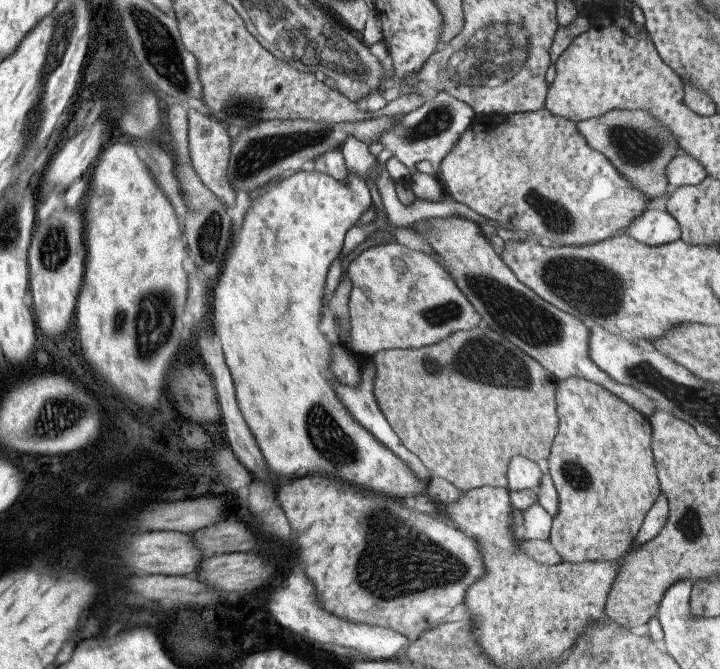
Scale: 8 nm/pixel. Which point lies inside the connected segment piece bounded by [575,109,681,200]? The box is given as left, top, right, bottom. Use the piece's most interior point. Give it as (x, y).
(638, 147)

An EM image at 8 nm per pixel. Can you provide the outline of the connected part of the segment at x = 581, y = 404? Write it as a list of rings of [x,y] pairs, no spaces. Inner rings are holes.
[[[571,376],[571,378],[557,381],[554,399],[555,412],[557,418],[559,418],[559,424],[556,426],[556,433],[553,437],[551,454],[547,456],[549,460],[546,459],[543,466],[548,472],[549,478],[557,493],[557,514],[551,518],[551,528],[547,541],[555,548],[557,556],[561,558],[561,563],[575,564],[583,561],[614,562],[635,545],[635,535],[641,526],[641,522],[643,522],[643,518],[645,518],[645,513],[651,508],[653,500],[657,500],[657,496],[659,496],[660,492],[650,445],[650,426],[649,422],[647,422],[648,417],[637,412],[637,410],[633,410],[631,406],[625,404],[624,400],[619,400],[618,396],[605,390],[601,385],[579,377]]]

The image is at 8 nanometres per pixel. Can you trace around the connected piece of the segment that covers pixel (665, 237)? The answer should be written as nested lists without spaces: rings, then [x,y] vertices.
[[[654,209],[641,212],[641,216],[632,220],[622,234],[649,246],[669,244],[680,238],[679,225],[675,219],[667,211]]]

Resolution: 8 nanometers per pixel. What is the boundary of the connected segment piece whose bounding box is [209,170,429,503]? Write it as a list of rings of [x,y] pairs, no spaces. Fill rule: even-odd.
[[[297,170],[276,185],[275,181],[278,180],[265,184],[267,192],[263,198],[261,195],[249,197],[240,228],[230,236],[219,276],[209,285],[213,300],[211,330],[219,336],[235,386],[237,408],[259,446],[270,473],[267,478],[273,478],[273,482],[293,480],[301,472],[321,472],[321,476],[337,476],[345,482],[381,490],[410,503],[415,496],[426,495],[429,482],[415,478],[405,462],[371,436],[371,432],[361,428],[341,406],[331,390],[331,382],[337,380],[329,370],[335,341],[327,338],[319,326],[325,274],[343,246],[345,232],[369,208],[369,188],[355,174],[348,174],[347,180],[337,182],[315,170]]]

